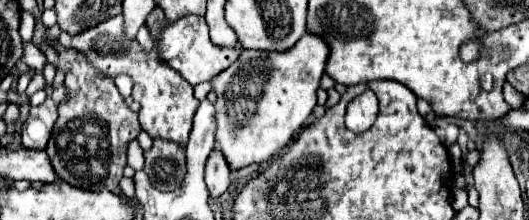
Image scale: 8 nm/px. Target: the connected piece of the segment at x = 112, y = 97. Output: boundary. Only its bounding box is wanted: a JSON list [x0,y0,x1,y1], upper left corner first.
[45,42,141,198]

